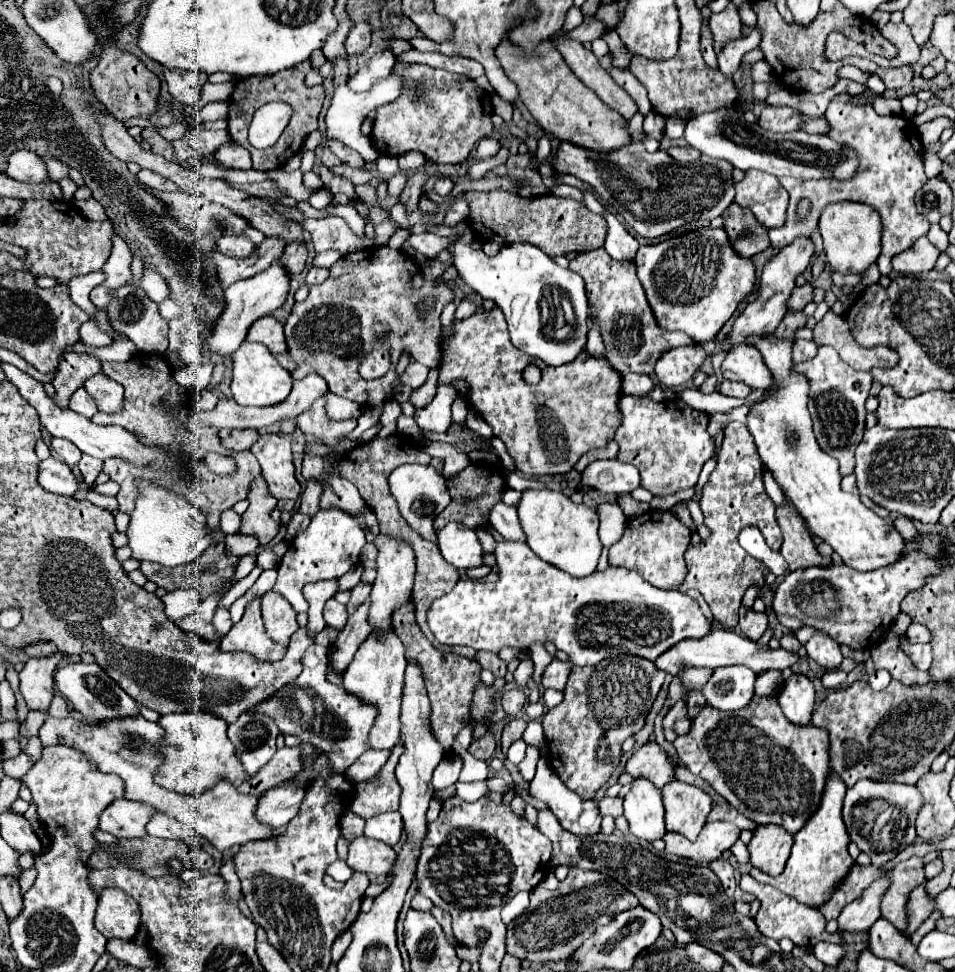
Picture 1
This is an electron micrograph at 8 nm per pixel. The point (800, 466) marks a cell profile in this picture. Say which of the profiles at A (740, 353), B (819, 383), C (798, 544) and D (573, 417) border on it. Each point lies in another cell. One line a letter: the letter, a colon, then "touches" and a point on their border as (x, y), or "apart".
A: touches (764, 363)
B: touches (812, 421)
C: touches (803, 519)
D: apart

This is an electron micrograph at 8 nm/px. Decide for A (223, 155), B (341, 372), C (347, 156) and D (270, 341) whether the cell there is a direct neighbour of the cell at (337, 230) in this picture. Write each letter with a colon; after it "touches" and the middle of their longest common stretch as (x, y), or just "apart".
A: apart
B: touches (358, 250)
C: apart
D: apart

